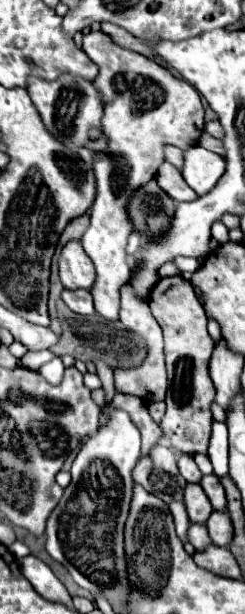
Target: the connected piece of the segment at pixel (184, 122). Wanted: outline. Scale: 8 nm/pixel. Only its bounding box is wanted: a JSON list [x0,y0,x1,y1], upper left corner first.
[82,31,204,321]

